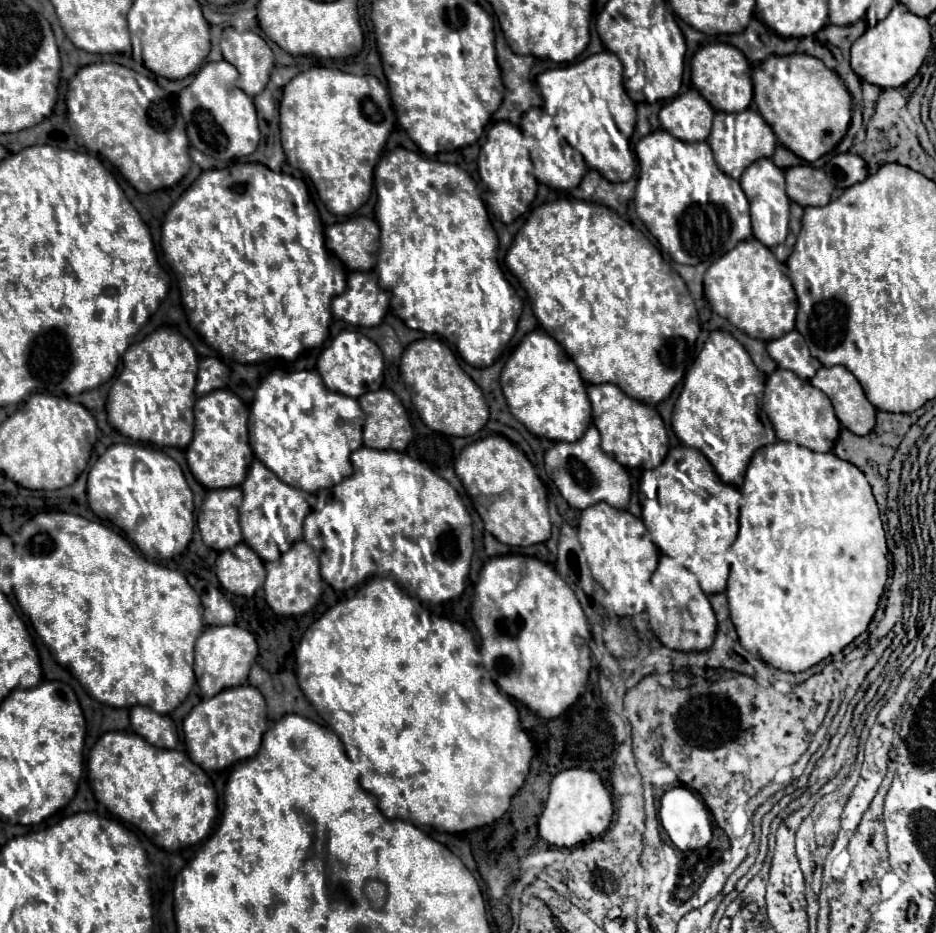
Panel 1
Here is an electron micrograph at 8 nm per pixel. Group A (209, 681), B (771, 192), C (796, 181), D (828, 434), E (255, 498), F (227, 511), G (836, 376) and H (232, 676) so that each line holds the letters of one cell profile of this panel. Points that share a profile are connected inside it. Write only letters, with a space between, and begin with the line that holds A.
A H
B
C
D
E
F
G

